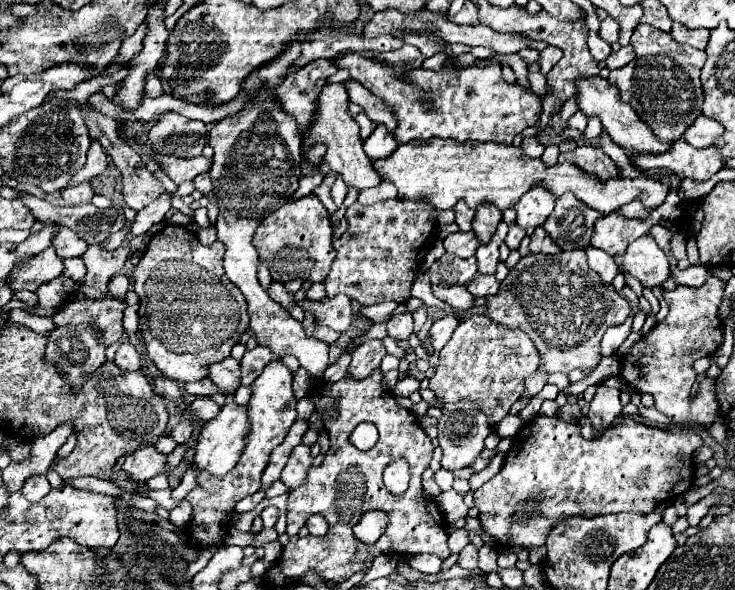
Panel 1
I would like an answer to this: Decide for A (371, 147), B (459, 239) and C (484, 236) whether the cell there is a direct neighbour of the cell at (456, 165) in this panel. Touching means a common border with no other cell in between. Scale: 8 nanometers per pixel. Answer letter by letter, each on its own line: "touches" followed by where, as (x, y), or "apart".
A: touches (388, 156)
B: apart
C: touches (491, 204)

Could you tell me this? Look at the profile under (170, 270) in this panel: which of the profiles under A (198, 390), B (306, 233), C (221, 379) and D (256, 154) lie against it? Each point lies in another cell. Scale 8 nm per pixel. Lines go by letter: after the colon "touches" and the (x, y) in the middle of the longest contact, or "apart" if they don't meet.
A: touches (195, 380)
B: apart
C: touches (216, 362)
D: touches (234, 284)

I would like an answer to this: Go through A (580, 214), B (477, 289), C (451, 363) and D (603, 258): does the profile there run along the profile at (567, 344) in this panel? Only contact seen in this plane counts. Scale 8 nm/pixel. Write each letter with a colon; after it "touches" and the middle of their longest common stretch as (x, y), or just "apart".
A: touches (573, 249)
B: touches (496, 292)
C: touches (521, 330)
D: touches (595, 270)

